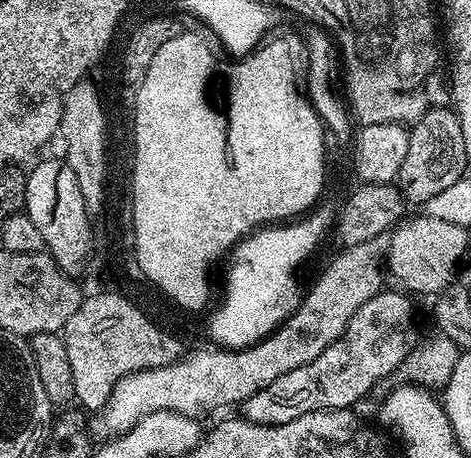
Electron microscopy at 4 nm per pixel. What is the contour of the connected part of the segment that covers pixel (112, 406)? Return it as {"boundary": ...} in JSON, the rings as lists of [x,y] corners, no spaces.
{"boundary":[[[385,232],[374,236],[373,239],[366,240],[365,243],[348,245],[323,269],[323,274],[311,285],[311,290],[302,294],[299,305],[291,313],[290,317],[275,330],[274,333],[256,340],[256,345],[251,345],[248,349],[240,347],[210,347],[211,349],[199,349],[196,353],[184,352],[179,360],[169,363],[165,367],[156,369],[142,369],[136,373],[131,373],[127,377],[122,377],[113,387],[111,398],[103,404],[103,408],[98,410],[90,418],[89,429],[96,438],[110,439],[118,437],[121,433],[127,433],[142,417],[149,415],[153,411],[177,411],[184,413],[187,417],[198,418],[199,413],[207,413],[210,409],[219,409],[222,405],[238,406],[249,395],[269,387],[273,379],[281,379],[281,375],[289,375],[289,371],[297,371],[297,367],[305,367],[329,347],[347,330],[349,319],[361,307],[361,303],[369,303],[373,295],[382,290],[383,266],[388,245],[391,242],[391,233]]]}

